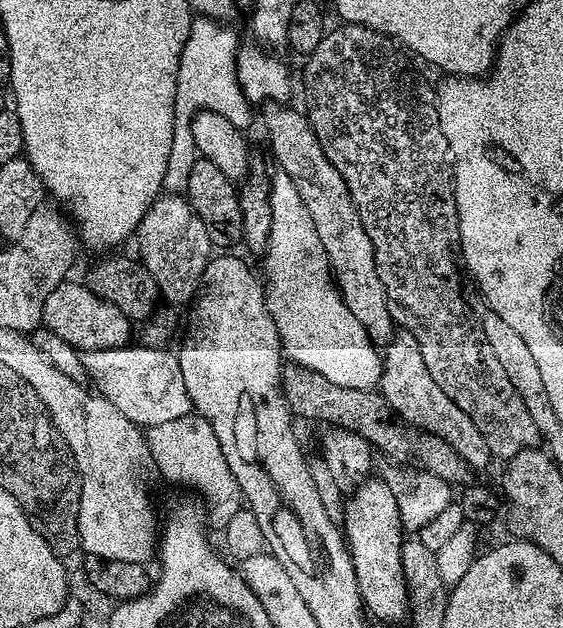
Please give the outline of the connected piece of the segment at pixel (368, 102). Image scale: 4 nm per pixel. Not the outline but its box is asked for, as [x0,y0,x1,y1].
[304,22,540,460]

